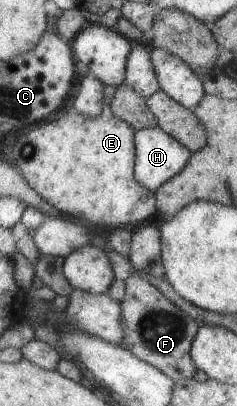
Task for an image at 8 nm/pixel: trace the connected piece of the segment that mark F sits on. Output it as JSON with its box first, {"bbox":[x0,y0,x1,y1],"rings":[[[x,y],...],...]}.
{"bbox":[121,274,199,382],"rings":[[[131,274],[125,280],[125,297],[121,302],[121,324],[124,330],[122,348],[132,352],[136,358],[158,367],[175,382],[191,379],[197,368],[191,357],[191,344],[199,324],[182,312],[167,296],[146,277]]]}

